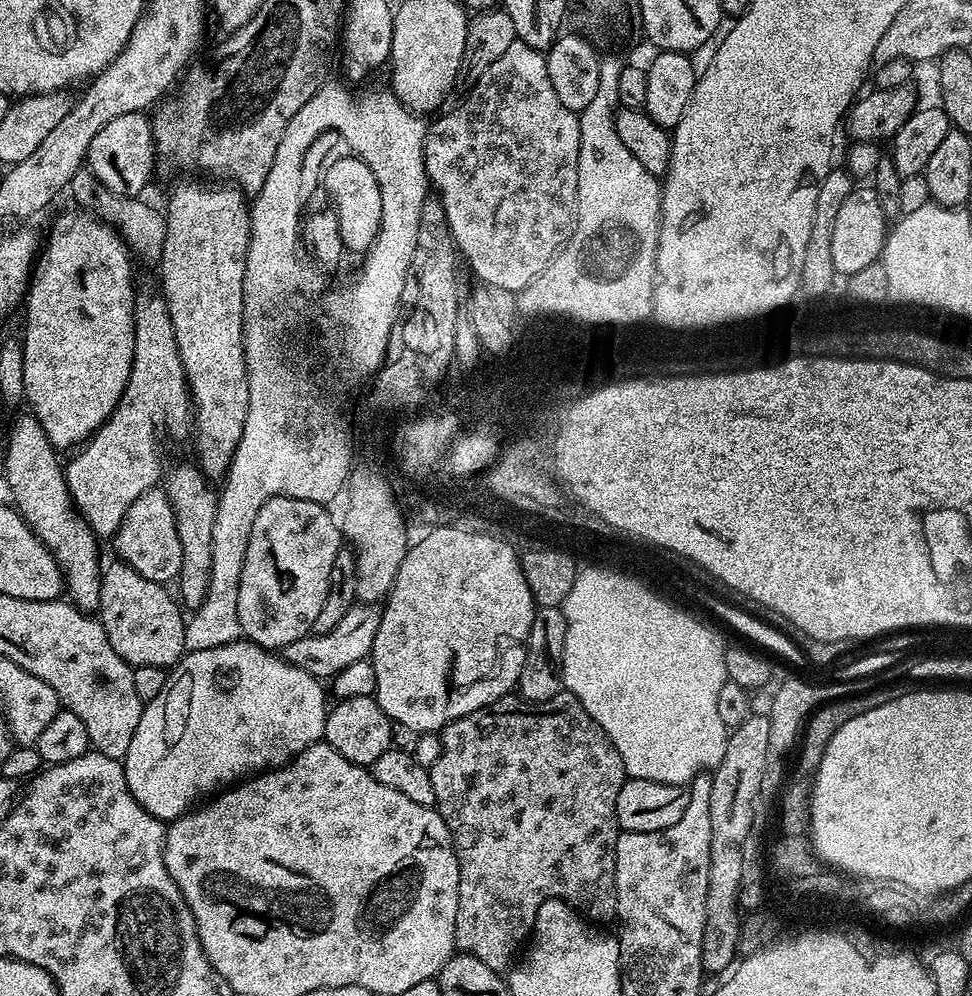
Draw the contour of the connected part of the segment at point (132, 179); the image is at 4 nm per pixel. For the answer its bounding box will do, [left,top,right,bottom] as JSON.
[87,111,158,197]

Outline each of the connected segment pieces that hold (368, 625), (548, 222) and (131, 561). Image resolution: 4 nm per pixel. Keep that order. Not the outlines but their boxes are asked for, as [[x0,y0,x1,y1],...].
[[282,602,381,678],[424,39,580,293],[114,487,182,585]]

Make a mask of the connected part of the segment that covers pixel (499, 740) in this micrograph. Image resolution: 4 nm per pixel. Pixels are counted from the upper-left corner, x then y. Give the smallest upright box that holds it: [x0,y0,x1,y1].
[428,694,626,974]

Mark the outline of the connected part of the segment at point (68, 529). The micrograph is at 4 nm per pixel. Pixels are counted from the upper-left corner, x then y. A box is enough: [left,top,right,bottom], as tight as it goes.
[4,414,102,614]

